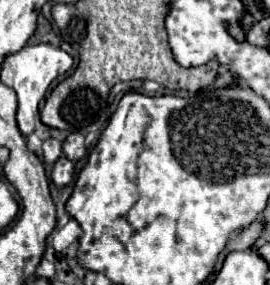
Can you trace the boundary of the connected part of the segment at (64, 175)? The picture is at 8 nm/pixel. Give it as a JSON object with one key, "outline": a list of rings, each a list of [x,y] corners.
{"outline":[[[60,156],[52,170],[52,182],[56,186],[66,186],[72,182],[72,176],[74,176],[74,164],[66,156]]]}

